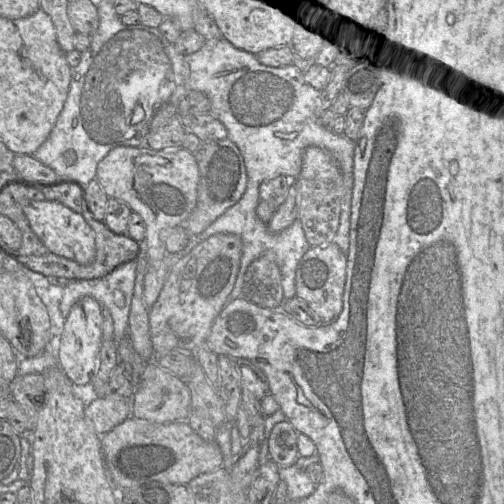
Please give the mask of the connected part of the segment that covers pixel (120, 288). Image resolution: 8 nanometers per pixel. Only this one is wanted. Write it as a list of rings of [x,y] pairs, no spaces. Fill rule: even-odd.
[[[131,260],[121,264],[101,278],[70,280],[70,282],[63,288],[63,296],[60,303],[62,315],[66,318],[72,306],[79,299],[84,296],[90,296],[98,301],[102,307],[105,307],[110,311],[114,324],[114,341],[118,343],[122,338],[128,336],[129,312],[134,291],[136,266],[136,260]]]

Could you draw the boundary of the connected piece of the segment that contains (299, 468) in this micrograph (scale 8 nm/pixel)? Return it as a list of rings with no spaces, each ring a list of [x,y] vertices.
[[[316,452],[309,457],[298,456],[295,463],[290,466],[279,467],[279,476],[287,485],[288,501],[297,501],[310,496],[316,485],[312,482],[307,472],[310,464],[320,461]]]

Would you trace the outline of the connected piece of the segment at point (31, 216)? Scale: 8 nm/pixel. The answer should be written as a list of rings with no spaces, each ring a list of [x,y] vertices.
[[[32,201],[23,208],[32,231],[53,254],[73,260],[81,265],[93,262],[96,254],[95,233],[81,213],[74,212],[60,202]]]

